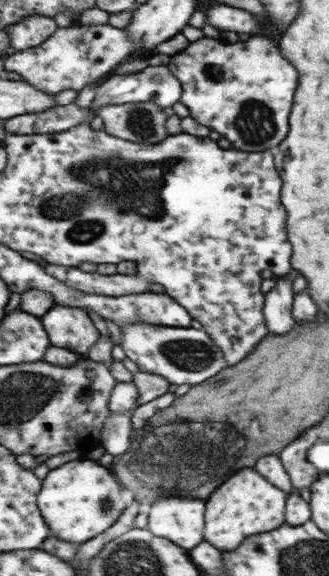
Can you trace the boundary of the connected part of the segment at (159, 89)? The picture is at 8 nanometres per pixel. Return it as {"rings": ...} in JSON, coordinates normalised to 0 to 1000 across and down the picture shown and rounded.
{"rings":[[[511,113],[450,115],[441,122],[395,130],[337,130],[301,153],[289,167],[289,181],[274,181],[274,191],[295,198],[304,184],[322,181],[386,181],[398,177],[471,177],[495,188],[538,181],[556,167],[553,144],[520,125]]]}

